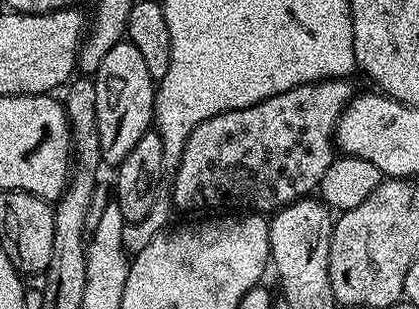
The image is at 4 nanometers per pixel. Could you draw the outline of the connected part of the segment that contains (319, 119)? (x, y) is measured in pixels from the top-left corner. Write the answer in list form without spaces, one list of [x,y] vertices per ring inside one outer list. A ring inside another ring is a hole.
[[[348,78],[344,79],[322,79],[320,83],[308,83],[307,85],[299,85],[295,89],[287,89],[287,93],[279,93],[275,97],[267,97],[267,101],[259,101],[259,105],[251,105],[247,109],[235,109],[234,111],[228,111],[227,113],[219,113],[215,117],[211,117],[207,121],[203,121],[201,124],[195,128],[194,131],[187,137],[187,141],[185,142],[185,148],[183,149],[183,153],[181,154],[181,160],[179,161],[179,165],[177,166],[176,171],[172,172],[171,179],[173,179],[173,203],[178,207],[181,211],[201,211],[206,207],[209,210],[209,213],[213,213],[216,207],[241,207],[237,209],[244,209],[249,213],[272,213],[274,211],[280,211],[282,207],[288,205],[288,203],[294,203],[296,199],[304,199],[306,197],[312,196],[314,192],[320,188],[321,178],[323,177],[323,173],[327,173],[327,165],[331,165],[335,158],[335,136],[337,134],[337,122],[339,121],[339,117],[343,113],[343,109],[346,105],[352,101],[355,88],[349,84],[350,80]]]

